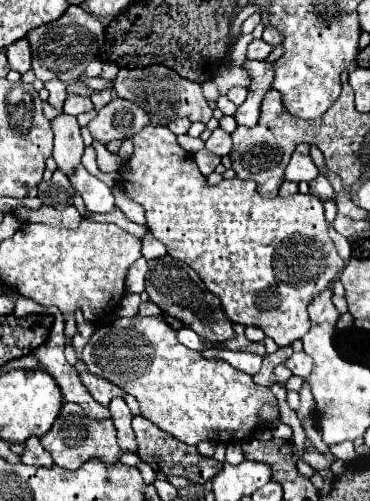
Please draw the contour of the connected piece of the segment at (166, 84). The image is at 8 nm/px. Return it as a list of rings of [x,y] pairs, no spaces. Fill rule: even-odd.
[[[148,66],[136,70],[120,70],[114,80],[114,90],[120,98],[132,100],[134,104],[142,106],[146,114],[150,114],[152,124],[168,124],[174,118],[186,116],[190,122],[208,122],[212,118],[212,110],[202,96],[202,88],[196,82],[180,78],[174,70],[166,66]]]

